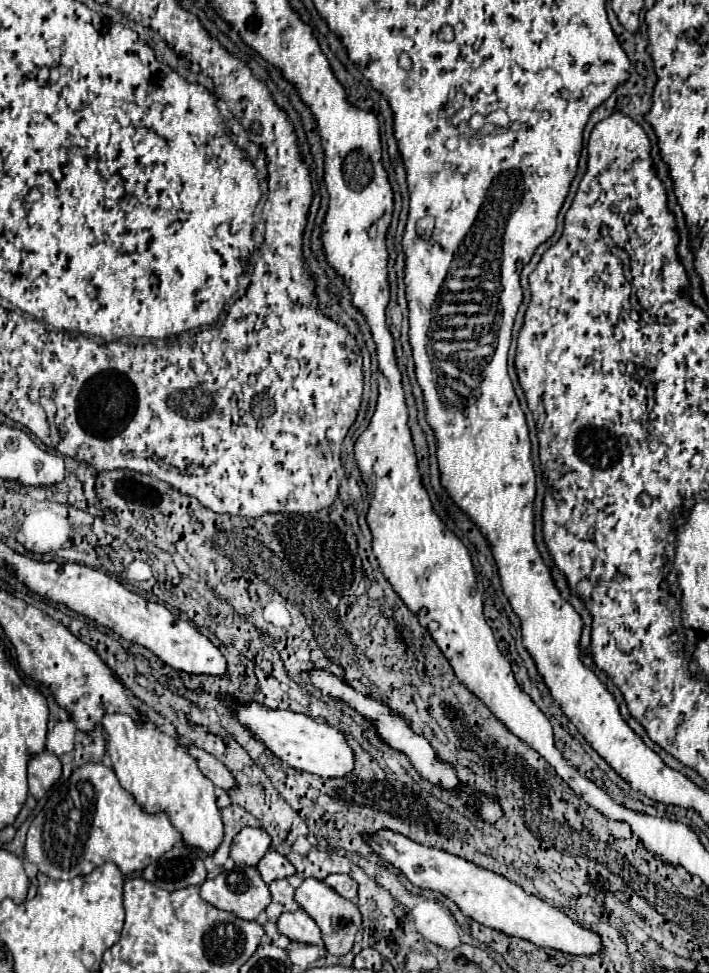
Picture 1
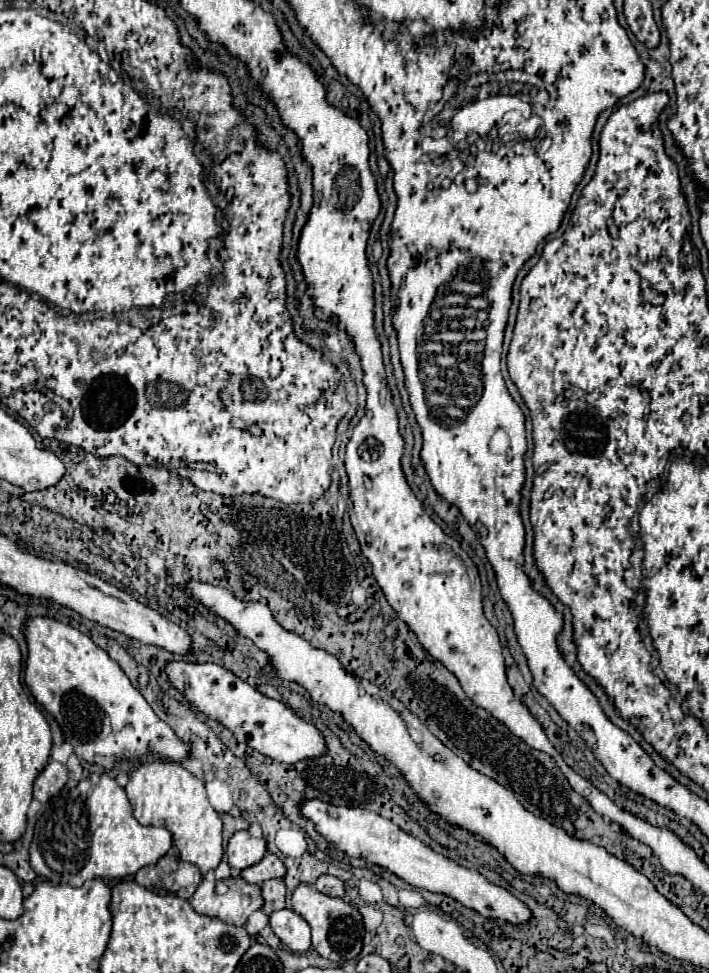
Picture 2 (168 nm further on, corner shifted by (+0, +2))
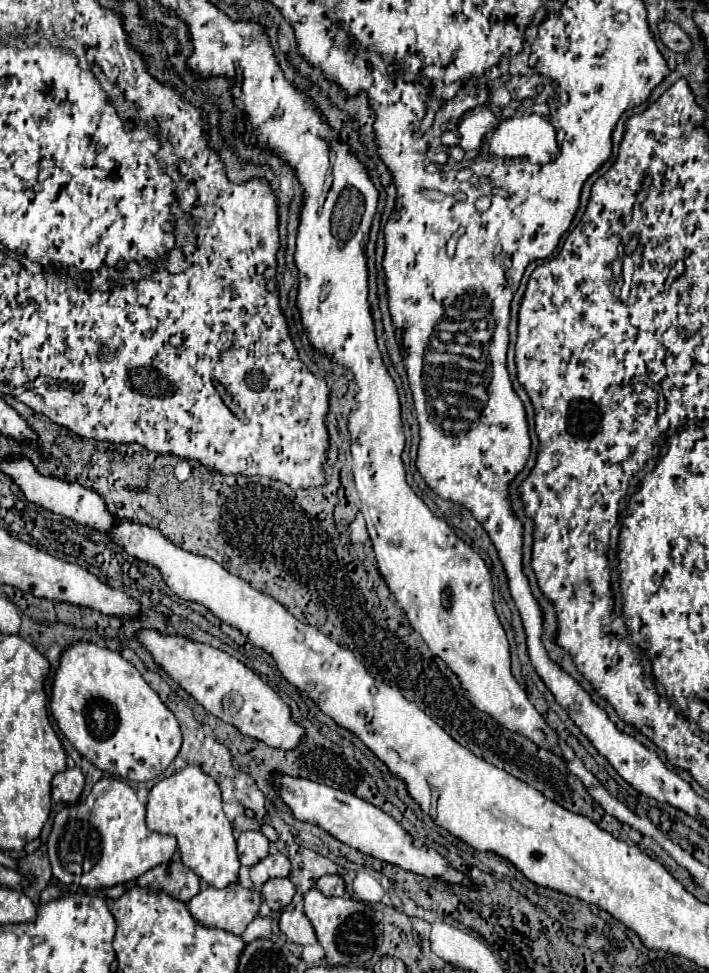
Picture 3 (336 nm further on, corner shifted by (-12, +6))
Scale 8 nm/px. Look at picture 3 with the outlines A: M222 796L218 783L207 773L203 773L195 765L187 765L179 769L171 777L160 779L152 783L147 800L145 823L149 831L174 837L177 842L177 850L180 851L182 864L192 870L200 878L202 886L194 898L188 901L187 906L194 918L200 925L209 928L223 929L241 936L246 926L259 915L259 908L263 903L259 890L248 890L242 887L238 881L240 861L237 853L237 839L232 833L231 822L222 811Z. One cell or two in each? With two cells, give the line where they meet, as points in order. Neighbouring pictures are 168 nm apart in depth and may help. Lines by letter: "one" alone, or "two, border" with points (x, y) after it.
A: two, border (236, 882), (224, 888), (202, 885)

